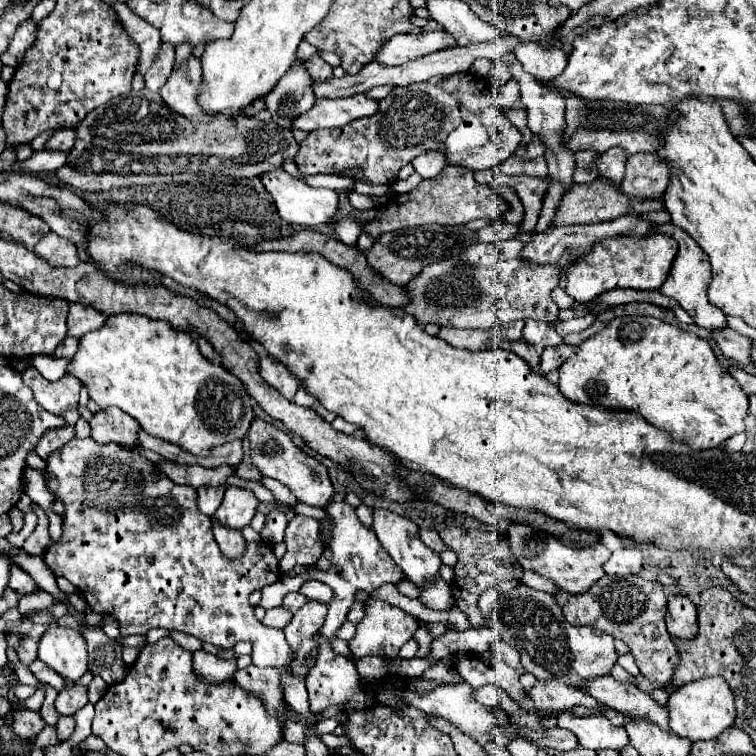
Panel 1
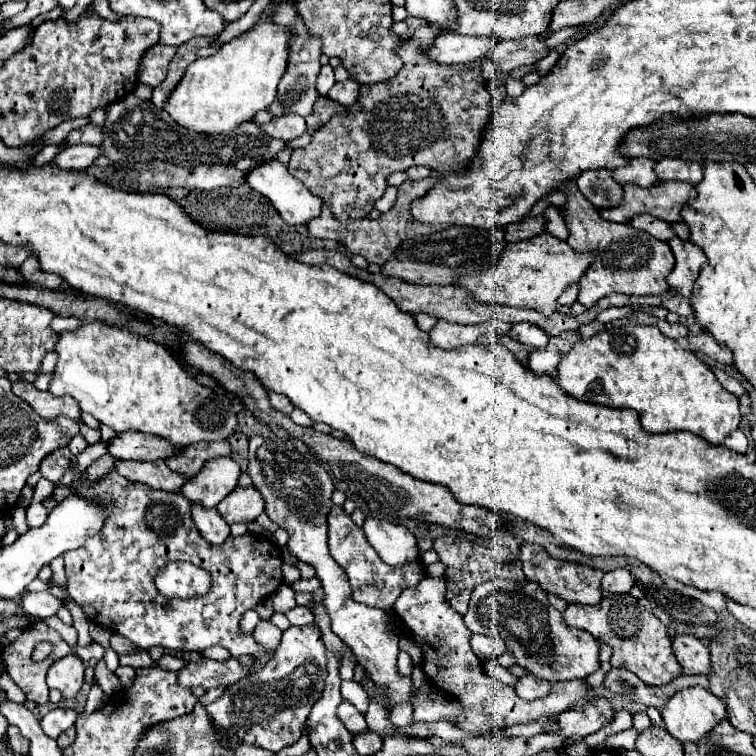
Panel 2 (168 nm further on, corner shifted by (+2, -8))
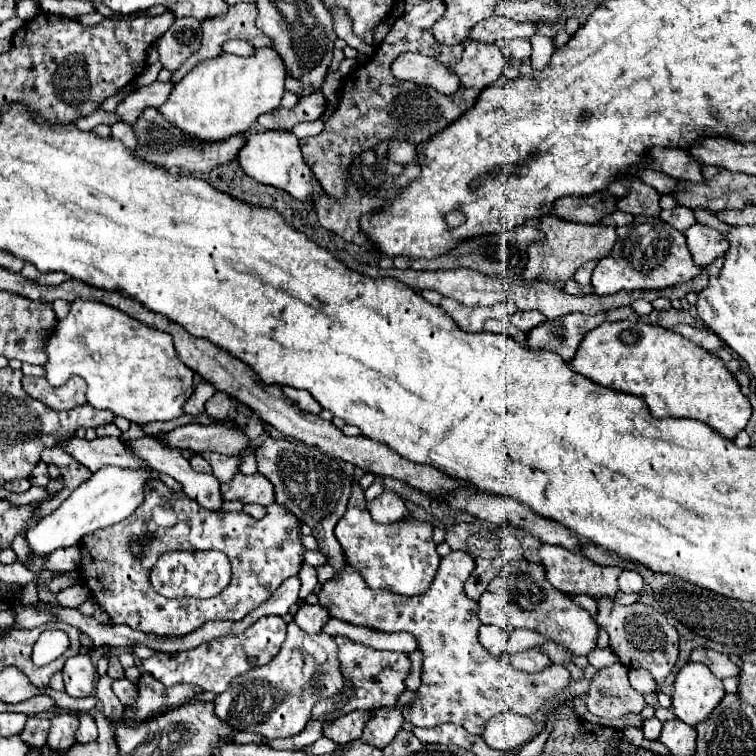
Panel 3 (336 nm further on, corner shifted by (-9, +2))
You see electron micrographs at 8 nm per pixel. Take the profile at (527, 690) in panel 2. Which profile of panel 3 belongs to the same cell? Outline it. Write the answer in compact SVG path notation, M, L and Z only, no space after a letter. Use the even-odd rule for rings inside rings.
M536 648L518 652L518 654L504 654L504 656L516 670L522 670L522 672L542 672L552 664L552 660L546 654L538 652Z

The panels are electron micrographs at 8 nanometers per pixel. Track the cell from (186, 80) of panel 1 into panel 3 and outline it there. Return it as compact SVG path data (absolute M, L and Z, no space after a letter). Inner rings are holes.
M238 4L238 6L230 6L230 10L220 16L218 20L204 20L202 22L202 46L200 50L196 50L170 78L170 82L180 82L182 76L186 72L190 72L200 60L218 56L222 52L222 44L230 38L238 38L238 40L246 40L250 44L254 44L256 48L260 46L272 46L272 40L268 40L268 36L264 36L258 28L256 28L256 16L258 16L258 8L254 4Z

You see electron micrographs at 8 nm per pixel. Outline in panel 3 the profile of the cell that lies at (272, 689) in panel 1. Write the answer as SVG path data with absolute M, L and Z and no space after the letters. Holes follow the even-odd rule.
M290 622L286 640L278 656L270 664L252 668L246 674L232 680L230 688L214 698L214 704L216 704L216 716L228 720L228 724L232 724L236 730L258 732L274 740L274 738L290 738L300 734L306 728L308 720L312 718L312 708L324 698L334 698L340 690L342 690L342 670L340 670L336 640L326 632L308 634L296 622Z

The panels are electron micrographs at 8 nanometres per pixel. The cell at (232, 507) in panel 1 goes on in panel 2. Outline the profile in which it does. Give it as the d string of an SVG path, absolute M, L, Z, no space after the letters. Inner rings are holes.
M237 486L229 496L225 496L219 504L217 504L219 514L225 518L227 524L233 522L253 522L257 520L259 514L263 514L265 510L265 502L261 498L261 494L257 490L253 490L253 486Z

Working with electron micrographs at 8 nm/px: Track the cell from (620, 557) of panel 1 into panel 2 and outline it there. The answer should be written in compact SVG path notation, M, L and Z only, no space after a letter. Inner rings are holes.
M613 570L603 576L603 590L609 594L627 594L635 584L635 578L629 570Z

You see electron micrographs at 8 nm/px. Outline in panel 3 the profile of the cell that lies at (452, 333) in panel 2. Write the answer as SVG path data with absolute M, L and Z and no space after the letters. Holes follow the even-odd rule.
M444 298L440 302L440 306L456 322L456 326L464 332L480 332L484 322L488 318L494 318L492 308L468 308L468 306L462 306L460 302L456 302L452 298Z

